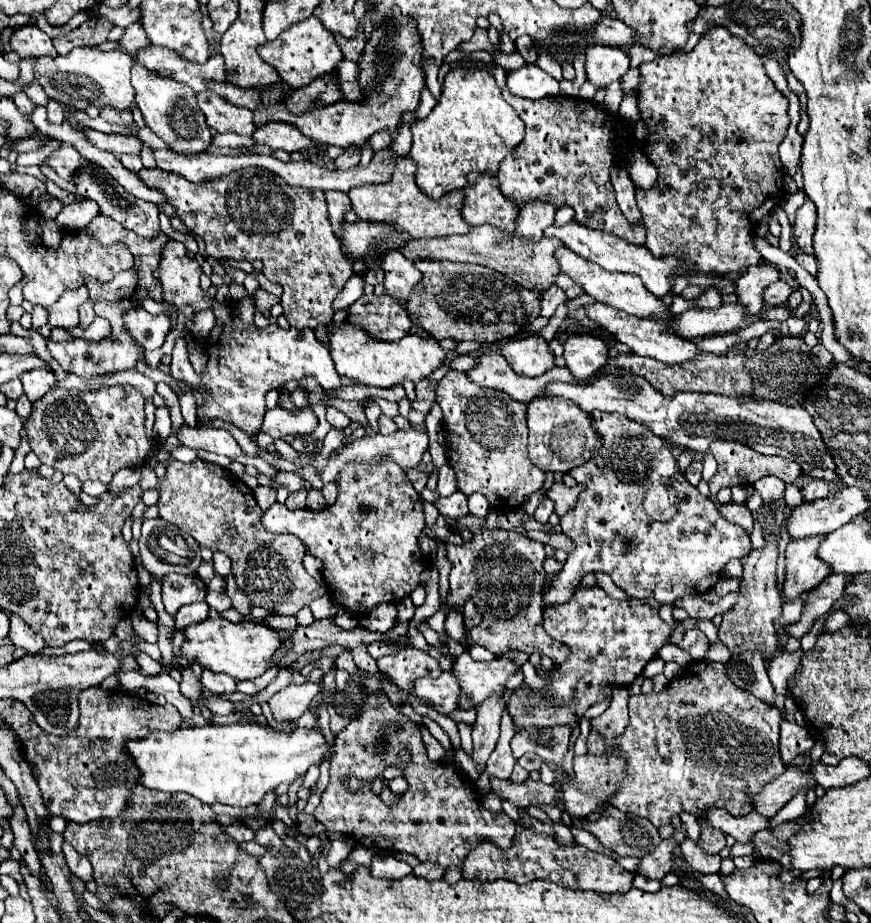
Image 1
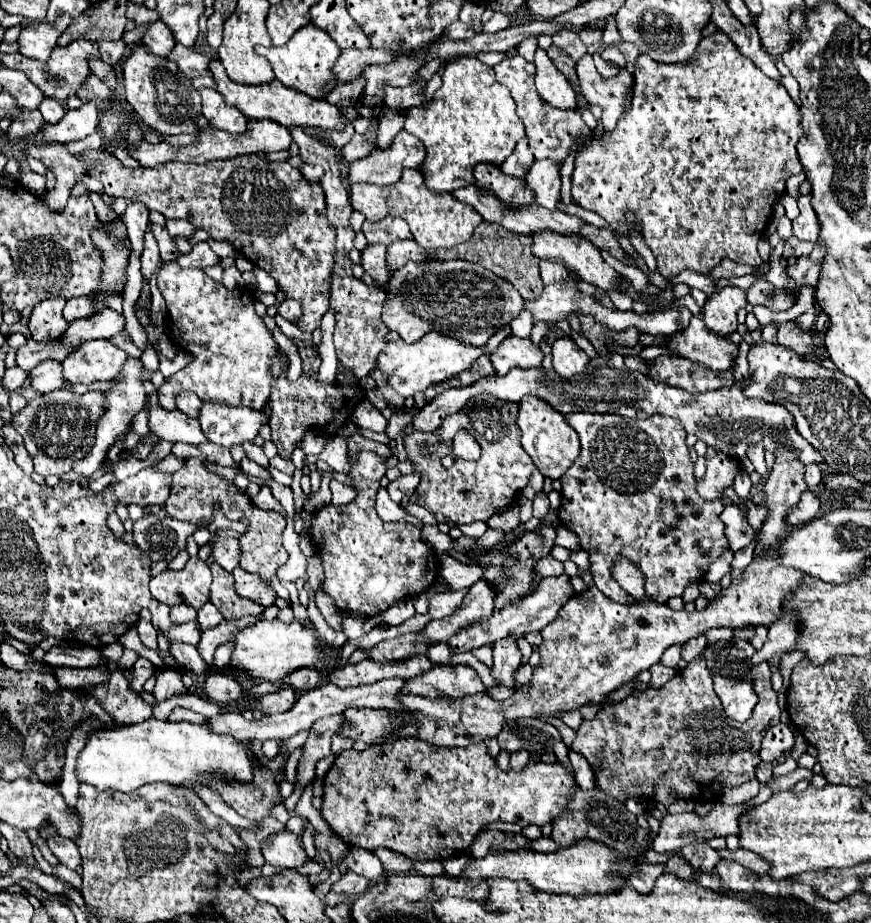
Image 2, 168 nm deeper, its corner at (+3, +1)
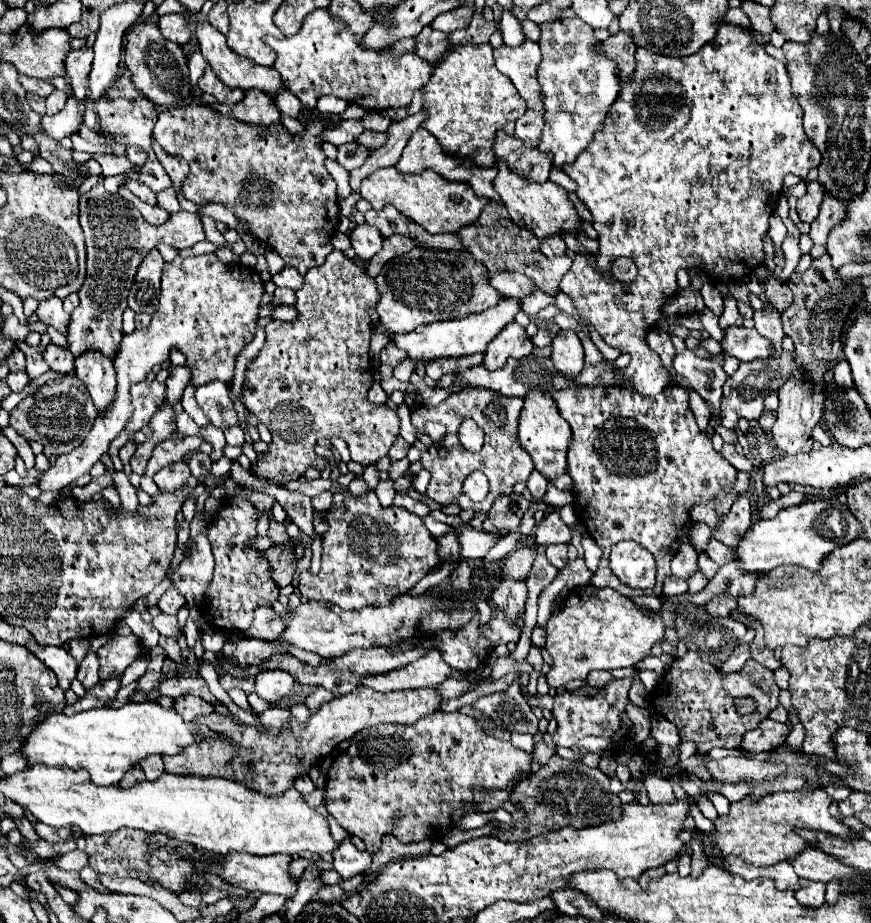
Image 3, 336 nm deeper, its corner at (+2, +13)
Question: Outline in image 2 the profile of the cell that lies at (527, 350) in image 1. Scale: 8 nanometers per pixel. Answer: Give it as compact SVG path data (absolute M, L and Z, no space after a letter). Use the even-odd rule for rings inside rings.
M508 336L500 342L500 346L490 354L492 366L496 374L506 374L512 368L540 368L542 366L542 350L530 338Z

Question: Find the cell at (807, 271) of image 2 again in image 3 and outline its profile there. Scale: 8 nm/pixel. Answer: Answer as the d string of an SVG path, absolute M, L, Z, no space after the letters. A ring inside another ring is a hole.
M825 194L823 202L821 202L819 216L811 222L809 236L813 238L815 244L827 244L827 232L835 224L839 224L839 220L843 220L845 208L847 208L847 202L845 200L839 200L835 196L831 196L831 194Z

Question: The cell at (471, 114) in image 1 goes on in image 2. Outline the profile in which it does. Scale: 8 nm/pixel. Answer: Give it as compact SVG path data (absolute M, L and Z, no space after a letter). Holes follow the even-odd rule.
M458 56L446 62L442 70L442 88L434 94L434 100L430 106L424 108L410 108L406 110L406 124L404 130L418 136L426 148L426 158L420 166L420 172L424 174L424 182L428 190L442 194L442 192L454 192L458 188L474 184L472 170L476 164L502 164L514 150L516 142L524 138L524 124L516 116L516 104L508 92L506 86L496 82L494 70L486 64L482 64L476 56Z

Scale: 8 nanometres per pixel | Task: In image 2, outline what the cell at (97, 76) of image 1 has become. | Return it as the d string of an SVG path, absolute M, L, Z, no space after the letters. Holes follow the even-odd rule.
M80 40L80 42L70 42L66 48L54 48L48 62L20 56L18 64L14 64L14 66L18 70L26 72L26 76L44 92L46 98L54 98L60 104L64 104L70 96L76 96L80 86L86 84L86 78L92 74L92 70L90 70L92 58L100 58L100 46L90 40Z

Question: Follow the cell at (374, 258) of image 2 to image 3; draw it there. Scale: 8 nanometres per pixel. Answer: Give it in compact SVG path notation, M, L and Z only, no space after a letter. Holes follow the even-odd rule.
M363 224L363 226L355 226L349 234L351 238L351 246L357 252L357 256L361 260L371 260L383 246L383 236L375 226Z

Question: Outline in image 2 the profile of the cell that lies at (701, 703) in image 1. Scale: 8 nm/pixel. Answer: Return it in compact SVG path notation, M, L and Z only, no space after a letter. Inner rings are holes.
M696 656L684 670L678 670L676 676L674 676L666 686L662 686L662 688L648 688L648 690L636 690L632 696L628 696L628 698L616 702L614 706L608 706L608 708L604 708L602 712L598 712L594 720L582 722L580 728L576 730L576 738L574 738L574 742L572 742L572 750L574 750L574 752L580 752L580 754L588 760L588 764L590 764L590 768L592 768L592 772L594 772L596 788L604 790L606 794L614 796L614 798L620 800L620 802L626 802L628 798L636 798L636 796L650 796L654 802L660 802L660 804L672 804L672 802L676 802L678 798L686 798L686 800L716 800L716 798L722 798L726 790L736 788L736 786L742 786L744 782L756 778L756 768L758 768L760 762L762 762L762 758L760 758L760 744L762 744L764 732L772 726L772 722L778 722L778 720L780 720L778 698L776 698L776 692L772 690L772 682L770 682L770 676L772 676L770 666L768 666L766 662L754 666L754 668L752 668L752 676L754 676L754 688L756 688L756 692L758 692L758 704L756 704L756 708L754 708L750 720L746 720L744 724L740 724L740 722L736 722L736 720L730 720L730 718L724 714L722 702L718 700L718 696L716 696L716 692L714 692L712 678L710 678L710 672L708 672L708 668L706 668L706 660L704 660L704 656Z

